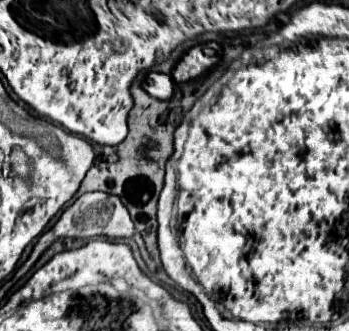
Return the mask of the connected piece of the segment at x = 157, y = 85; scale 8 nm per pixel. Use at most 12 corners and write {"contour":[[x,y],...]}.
{"contour":[[147,73],[141,85],[155,99],[173,95],[173,79]]}

